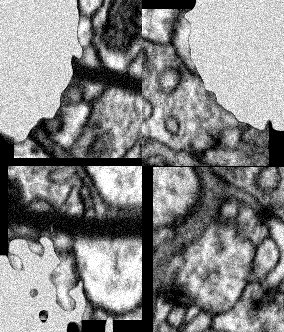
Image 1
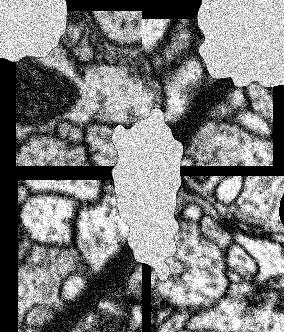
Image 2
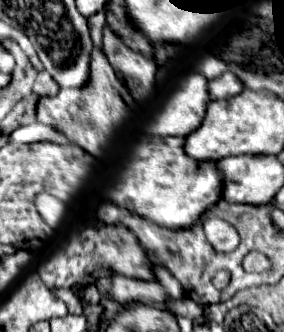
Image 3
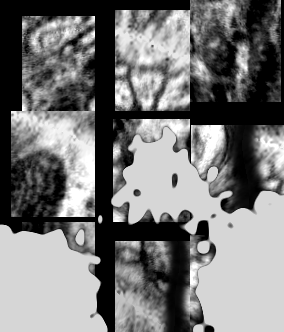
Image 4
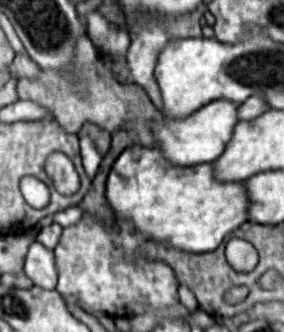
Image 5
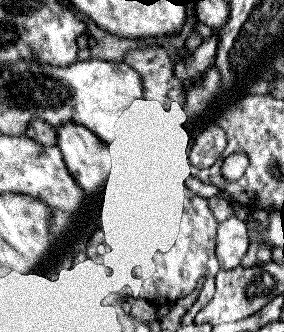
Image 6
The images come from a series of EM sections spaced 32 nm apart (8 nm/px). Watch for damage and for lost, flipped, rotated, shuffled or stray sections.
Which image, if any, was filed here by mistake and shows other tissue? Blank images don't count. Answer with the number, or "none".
4

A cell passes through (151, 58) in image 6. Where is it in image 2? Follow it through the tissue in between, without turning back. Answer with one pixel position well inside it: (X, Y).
(143, 92)

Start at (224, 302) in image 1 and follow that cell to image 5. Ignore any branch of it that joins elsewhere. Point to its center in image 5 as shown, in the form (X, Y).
(98, 269)

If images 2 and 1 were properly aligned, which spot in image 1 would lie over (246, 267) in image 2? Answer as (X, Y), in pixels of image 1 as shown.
(266, 264)

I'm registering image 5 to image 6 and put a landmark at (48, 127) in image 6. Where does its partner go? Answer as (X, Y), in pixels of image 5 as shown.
(248, 102)

